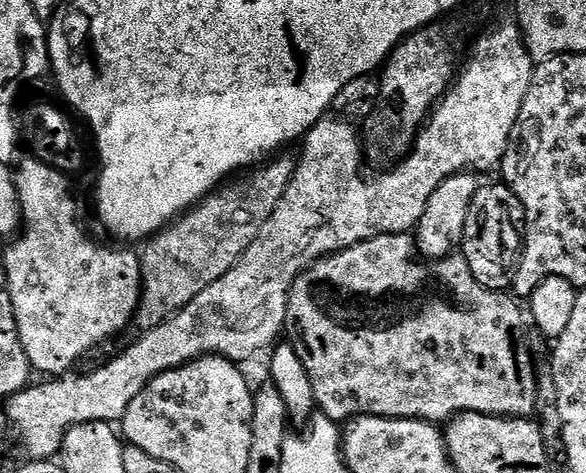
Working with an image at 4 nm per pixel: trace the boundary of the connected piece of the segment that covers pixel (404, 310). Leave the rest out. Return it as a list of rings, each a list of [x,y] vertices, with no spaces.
[[[410,233],[383,234],[379,238],[364,240],[350,248],[332,252],[302,270],[289,291],[283,332],[295,354],[299,354],[299,362],[303,362],[303,370],[307,370],[307,378],[311,378],[311,390],[315,390],[315,402],[320,415],[332,420],[348,422],[357,416],[382,416],[396,420],[448,422],[463,412],[529,418],[537,410],[537,368],[535,363],[533,364],[532,354],[529,353],[529,344],[525,341],[527,316],[522,305],[520,308],[516,302],[518,303],[512,295],[493,292],[487,286],[480,284],[475,274],[471,274],[471,266],[467,266],[464,255],[454,254],[445,256],[441,260],[426,262],[419,255],[417,241]]]

